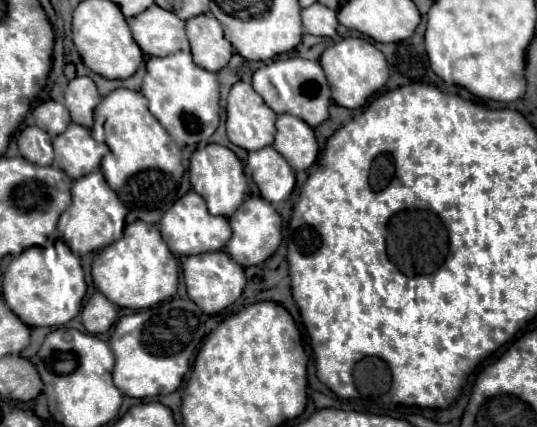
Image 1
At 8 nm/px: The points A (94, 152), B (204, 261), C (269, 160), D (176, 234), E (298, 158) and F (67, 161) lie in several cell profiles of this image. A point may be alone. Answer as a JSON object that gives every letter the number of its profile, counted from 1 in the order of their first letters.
{"A":1,"B":2,"C":3,"D":4,"E":5,"F":1}

